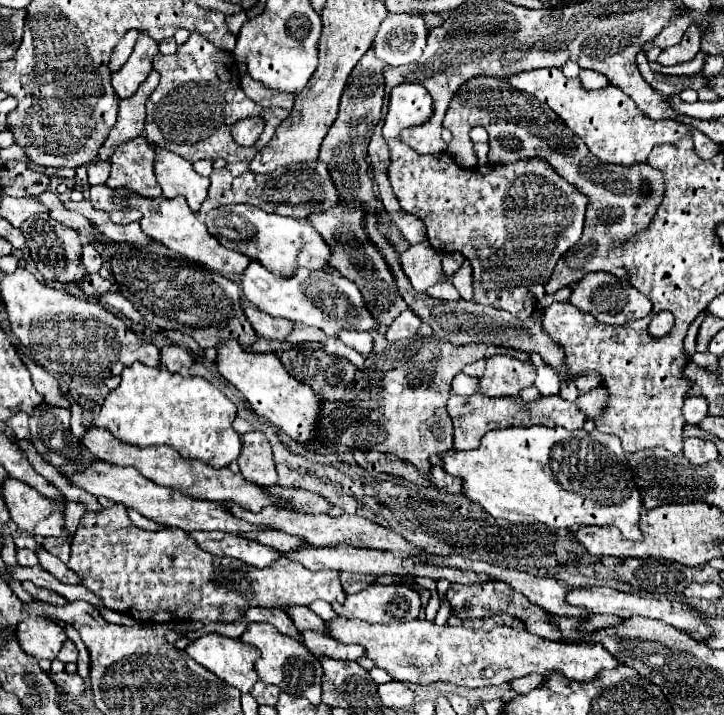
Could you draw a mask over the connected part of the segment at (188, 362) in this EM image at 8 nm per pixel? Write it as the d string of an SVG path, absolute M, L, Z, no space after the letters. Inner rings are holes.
M173 345L173 347L161 349L161 363L171 373L181 373L181 371L189 369L195 361L193 361L193 357L191 357L191 353L187 349Z

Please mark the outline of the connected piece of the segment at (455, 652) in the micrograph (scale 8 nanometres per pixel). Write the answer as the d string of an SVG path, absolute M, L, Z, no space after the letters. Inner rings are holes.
M335 617L325 623L323 633L345 645L363 645L365 657L369 657L375 667L385 669L391 679L417 685L447 681L463 687L491 687L531 673L561 673L567 679L589 683L597 679L601 671L621 665L601 643L557 643L511 627L495 627L485 633L467 627L439 627L425 619L401 625L371 625L359 619Z

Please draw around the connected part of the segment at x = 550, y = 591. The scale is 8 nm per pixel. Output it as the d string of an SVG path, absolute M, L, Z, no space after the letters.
M435 557L431 563L435 565L447 565L447 567L457 567L457 569L467 569L467 571L475 571L475 573L487 573L491 577L495 577L497 581L505 581L507 585L511 585L515 591L523 593L531 603L535 605L541 605L545 611L553 613L553 615L567 615L567 617L591 617L591 613L583 611L581 607L571 607L567 601L565 601L565 595L567 591L571 591L569 585L561 585L559 581L555 581L553 577L535 577L531 573L525 573L525 571L517 571L517 569L503 569L503 567L493 567L485 561L471 561L471 559L463 559L463 557Z

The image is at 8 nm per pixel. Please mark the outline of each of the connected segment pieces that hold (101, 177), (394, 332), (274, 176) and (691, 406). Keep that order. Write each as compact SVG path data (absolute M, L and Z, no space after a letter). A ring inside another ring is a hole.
M97 161L97 163L89 165L87 171L89 171L89 183L91 185L105 183L109 177L109 171L111 171L111 163L109 161Z
M405 309L405 311L391 323L391 327L387 329L385 337L387 337L389 341L409 339L409 337L413 337L413 335L419 331L419 325L421 325L421 319L419 319L411 309Z
M321 161L313 163L299 163L291 167L279 167L277 171L271 171L269 175L257 175L257 173L243 173L239 177L233 177L225 167L213 169L211 173L211 185L207 199L203 201L203 207L199 213L209 213L211 209L219 205L233 205L233 203L249 203L255 205L267 213L275 215L287 215L293 219L307 219L315 209L327 211L339 203L335 185L331 183L331 175L327 171L327 165Z
M685 397L683 417L689 425L697 425L703 417L707 417L707 401L703 397Z

